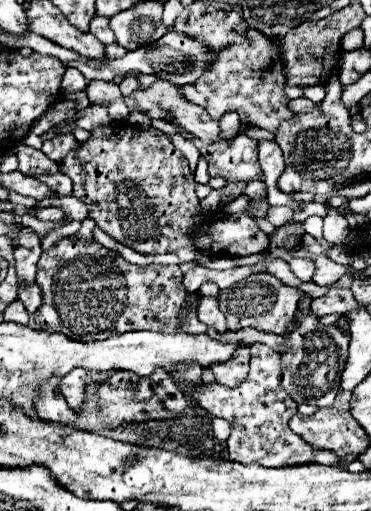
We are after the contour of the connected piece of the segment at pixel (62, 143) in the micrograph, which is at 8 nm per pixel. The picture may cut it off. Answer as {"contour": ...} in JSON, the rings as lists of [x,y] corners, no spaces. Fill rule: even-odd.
{"contour":[[[72,133],[56,135],[53,140],[43,142],[43,154],[51,158],[53,162],[61,162],[69,152],[79,150],[79,142],[75,140]]]}

